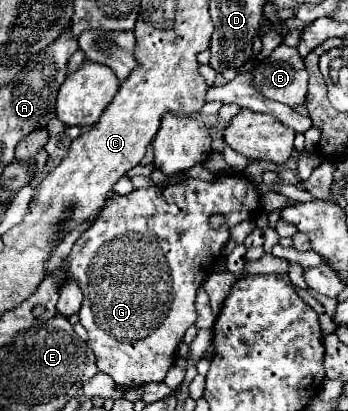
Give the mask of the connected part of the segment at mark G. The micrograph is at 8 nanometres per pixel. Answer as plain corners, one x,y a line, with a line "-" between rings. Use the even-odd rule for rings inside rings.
219,175
215,181
187,179
185,185
135,189
129,195
107,199
99,219
73,247
69,273
65,273
65,281
77,279
85,295
79,321
87,331
87,345
97,357
97,369
111,375
121,389
143,387
151,381
161,383
175,365
179,341
195,323
197,289
217,263
217,257
221,257
229,241
229,227
253,219
257,211
261,211
261,199
255,185
243,175
-
213,213
225,217
223,227
211,229
209,217

